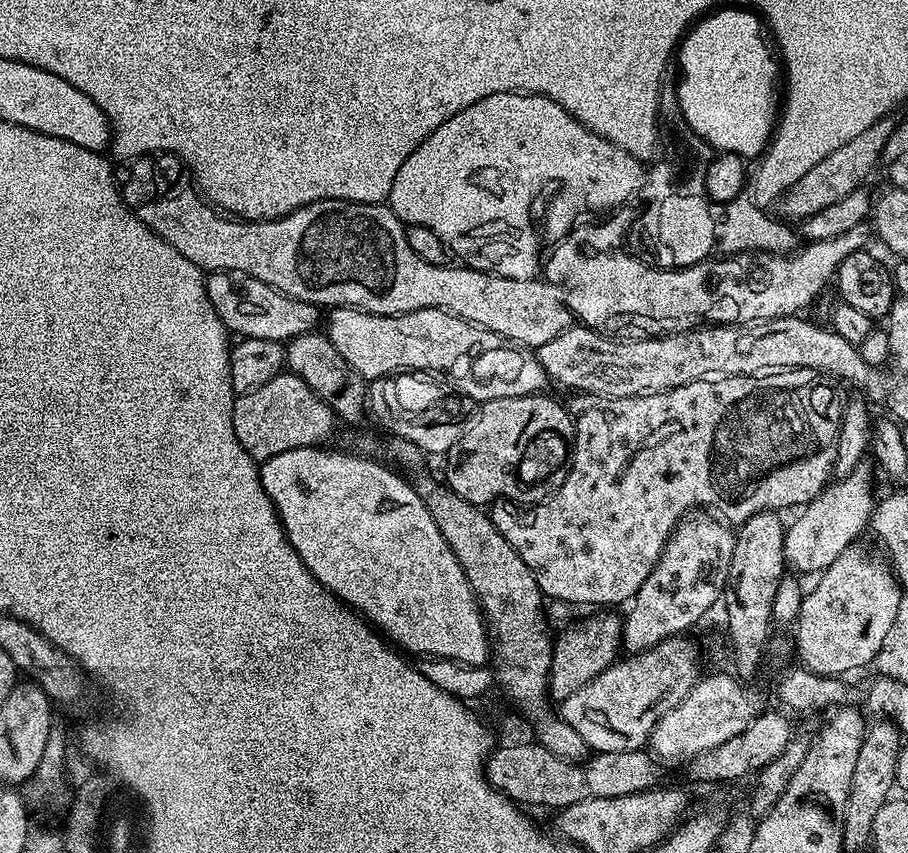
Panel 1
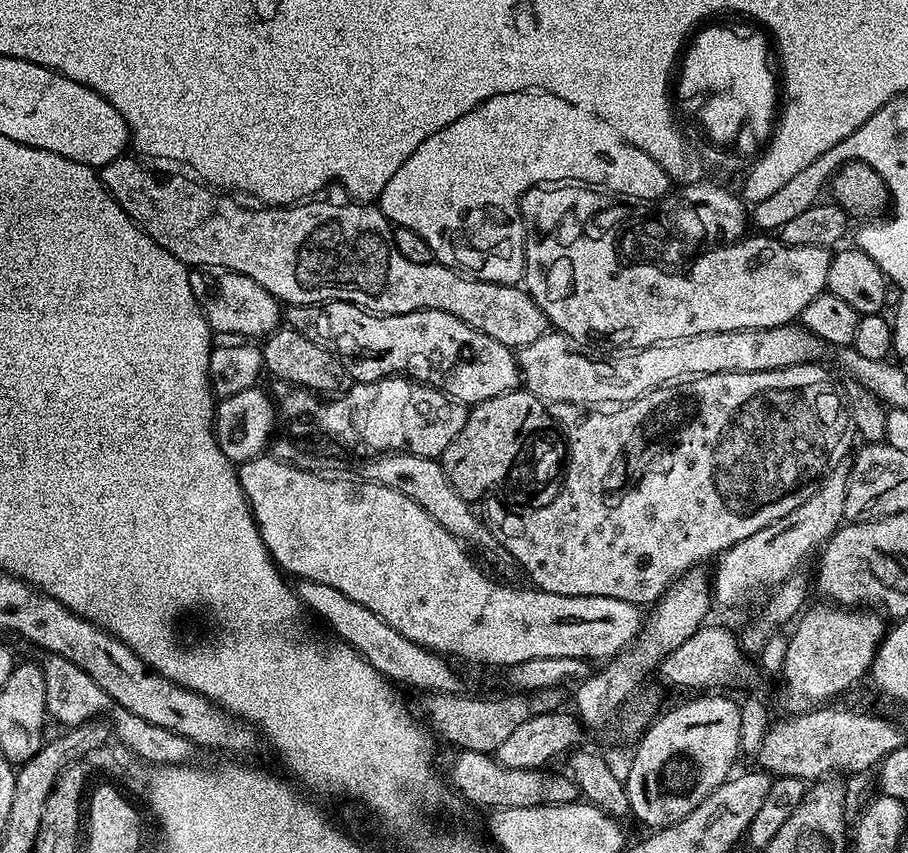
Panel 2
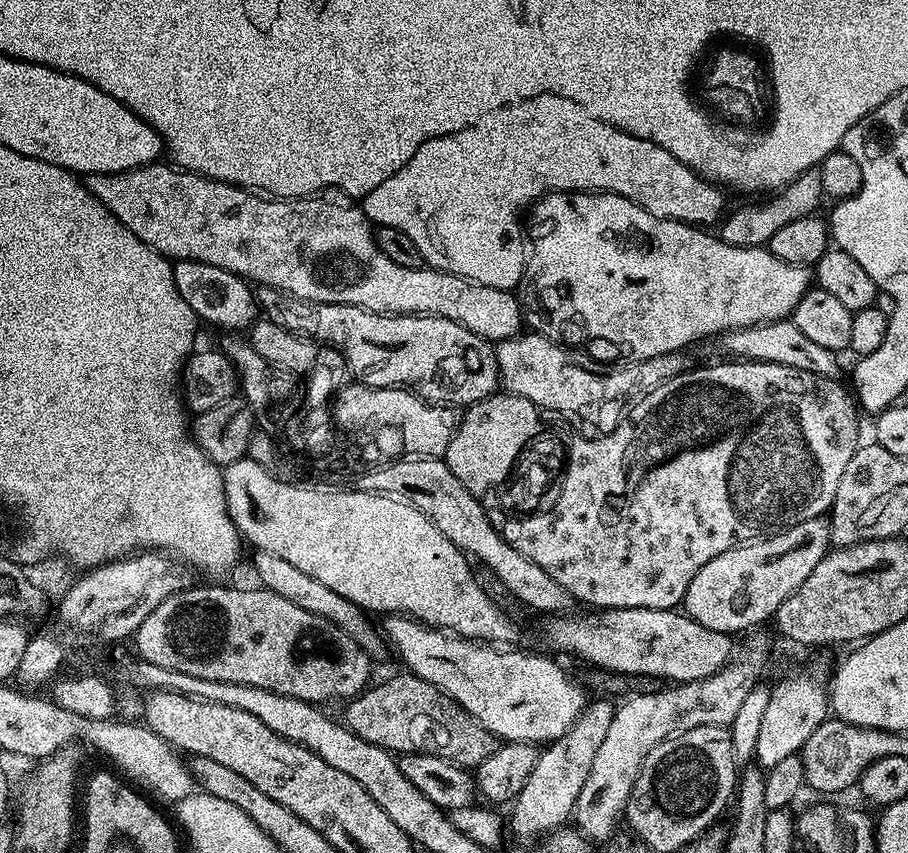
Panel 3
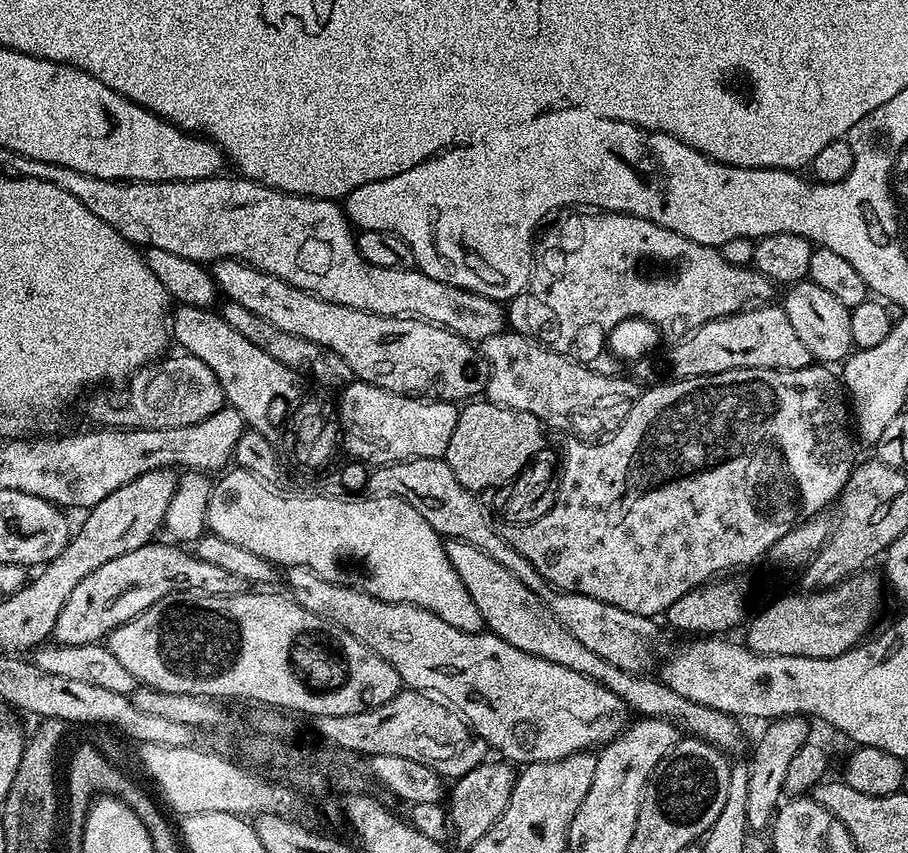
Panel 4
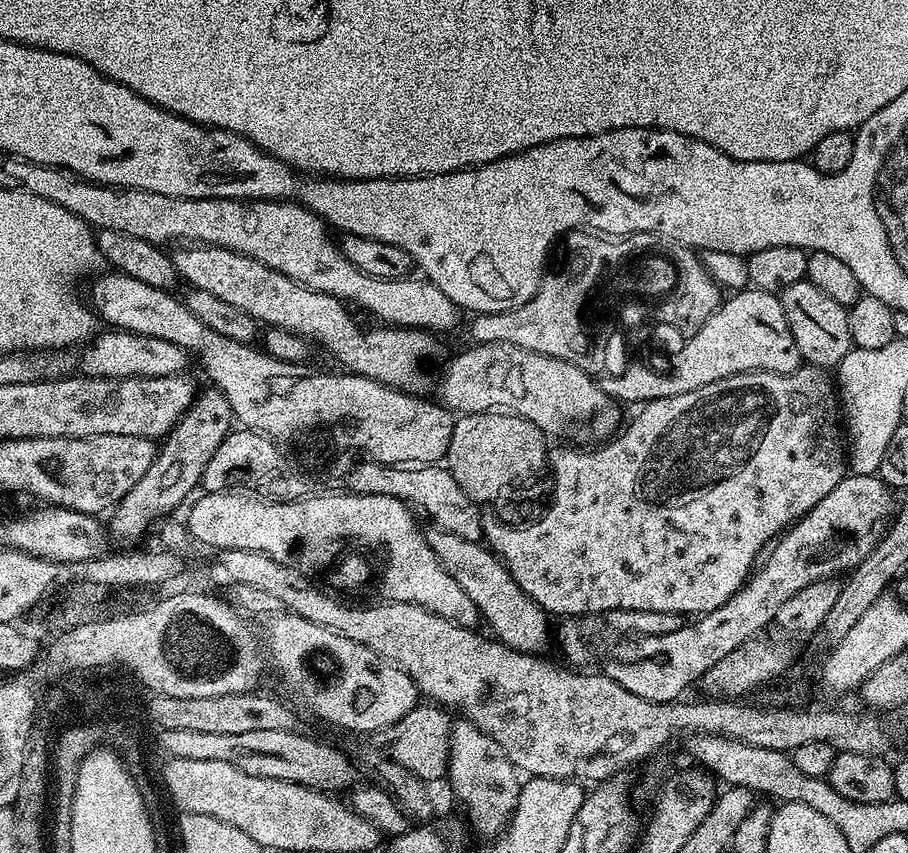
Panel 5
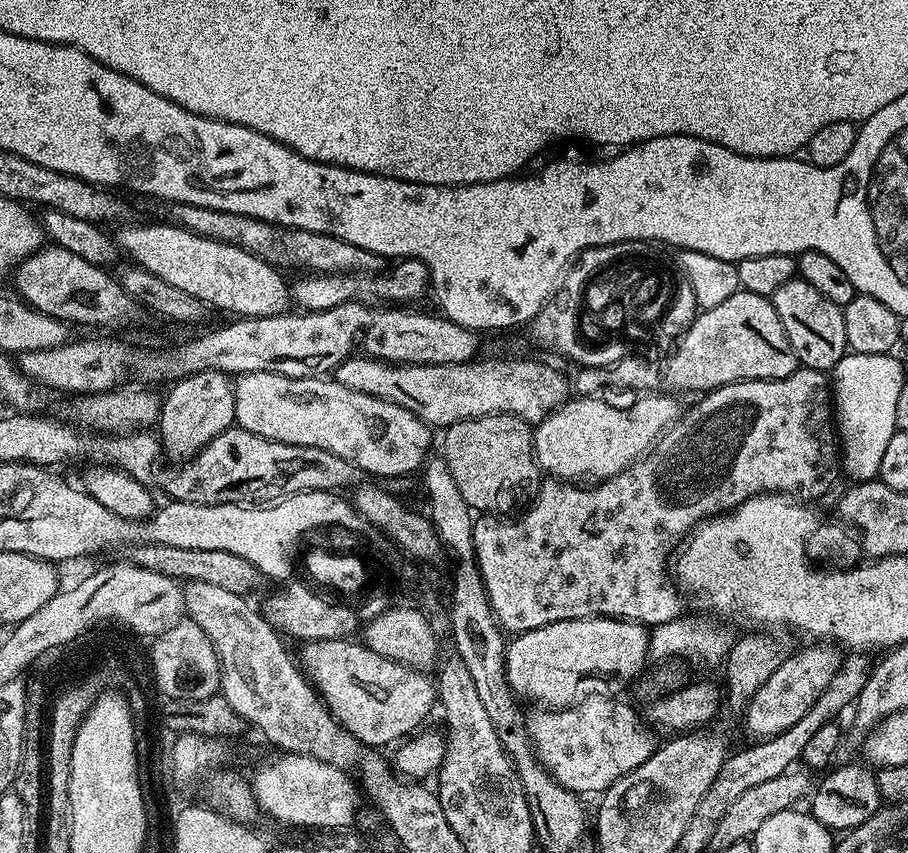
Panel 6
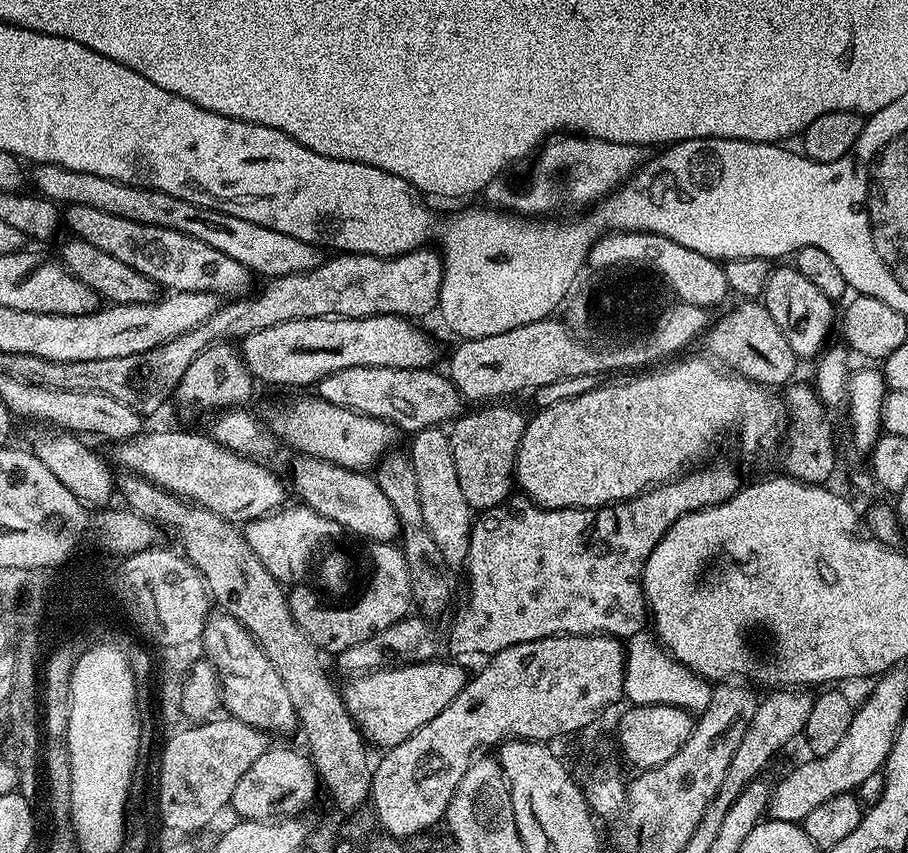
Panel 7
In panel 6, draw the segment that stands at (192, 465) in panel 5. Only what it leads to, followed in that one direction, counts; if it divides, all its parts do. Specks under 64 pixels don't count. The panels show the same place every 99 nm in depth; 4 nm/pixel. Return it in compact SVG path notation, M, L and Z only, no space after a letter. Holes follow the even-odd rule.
M199 372L175 381L171 385L168 397L163 397L158 421L159 439L162 441L162 452L165 457L177 456L177 461L187 462L197 456L214 438L218 438L236 424L236 385L233 377L227 372Z

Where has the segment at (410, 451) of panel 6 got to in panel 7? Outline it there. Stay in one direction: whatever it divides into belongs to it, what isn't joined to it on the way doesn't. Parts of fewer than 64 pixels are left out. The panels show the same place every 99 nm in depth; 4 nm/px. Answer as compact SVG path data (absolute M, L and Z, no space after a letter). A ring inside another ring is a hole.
M318 394L300 396L297 400L290 401L288 406L278 409L272 416L270 428L281 441L284 439L293 448L293 453L331 460L343 468L357 470L371 469L394 444L394 428L388 421L334 406Z

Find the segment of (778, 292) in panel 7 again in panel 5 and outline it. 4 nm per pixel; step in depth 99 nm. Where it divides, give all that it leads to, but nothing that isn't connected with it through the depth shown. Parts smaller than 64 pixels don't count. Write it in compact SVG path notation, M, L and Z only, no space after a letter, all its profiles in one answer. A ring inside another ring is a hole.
M806 278L794 282L794 286L786 286L786 290L779 293L779 298L786 314L786 322L790 326L790 334L794 334L794 342L800 355L809 365L832 370L832 367L835 369L841 363L839 360L848 351L853 351L848 308L845 305L822 294L822 290L818 290L818 286L814 286Z

